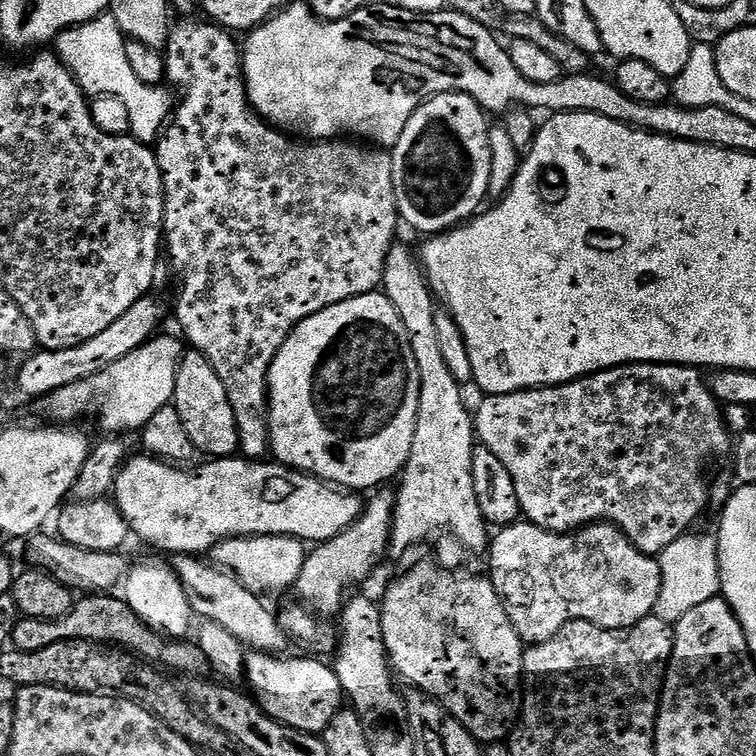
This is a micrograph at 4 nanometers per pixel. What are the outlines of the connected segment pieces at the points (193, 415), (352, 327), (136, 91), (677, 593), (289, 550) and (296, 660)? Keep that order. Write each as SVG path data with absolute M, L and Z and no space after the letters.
M185 351L184 358L180 361L174 406L182 423L186 425L186 434L190 434L190 442L197 453L209 452L207 455L212 458L232 458L240 452L234 406L230 406L222 378L218 378L214 366L210 366L210 362L200 352Z
M383 291L367 292L358 298L326 306L326 310L318 310L318 314L310 314L310 318L293 328L286 342L282 342L282 350L278 350L268 371L268 446L271 455L285 468L309 472L311 476L316 476L319 480L328 480L345 490L376 490L387 485L384 484L387 480L395 481L403 473L404 466L410 458L410 450L414 446L419 401L420 367L418 362L414 362L414 350L410 346L406 326L402 326L402 318L398 318L394 302L390 302L390 298L385 296Z
M110 14L96 16L90 22L65 28L54 41L54 51L60 61L71 70L80 88L89 97L113 96L126 105L130 114L131 135L152 146L160 139L174 112L174 100L160 96L161 89L143 84L126 59L128 40L124 31Z
M693 530L687 536L678 538L678 542L670 542L670 546L660 552L662 590L656 603L655 616L675 626L682 614L690 614L694 606L702 606L702 602L710 602L721 595L716 541L715 535L703 536L699 530Z
M237 536L235 540L222 541L214 549L215 563L257 594L291 589L298 574L302 574L305 555L305 541L296 540L293 536Z
M249 651L244 658L247 687L256 703L270 718L294 730L323 734L334 714L338 714L342 707L342 693L335 667L328 665L327 668L324 665L327 663L320 658L292 655Z

